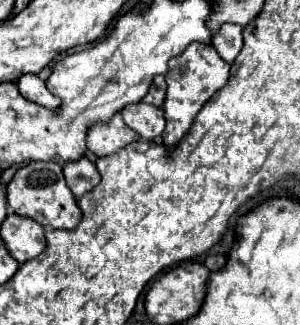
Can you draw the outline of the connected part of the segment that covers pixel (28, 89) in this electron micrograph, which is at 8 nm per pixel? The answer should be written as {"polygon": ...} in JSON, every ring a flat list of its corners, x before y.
{"polygon":[[28,73,28,75,22,75,20,79,18,79,18,91,26,97,26,99,30,99,30,101,36,101,38,105,42,105,42,107,56,107,58,105,58,99,46,89,46,83,38,77,38,75,32,75,32,73]]}

